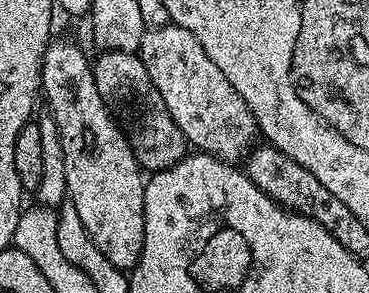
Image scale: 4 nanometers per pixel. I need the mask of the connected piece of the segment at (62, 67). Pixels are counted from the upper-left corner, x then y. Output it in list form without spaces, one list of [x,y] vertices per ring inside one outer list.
[[[61,38],[50,41],[45,47],[41,61],[41,85],[43,98],[49,101],[48,113],[53,115],[59,140],[63,148],[63,169],[67,171],[67,191],[83,226],[95,242],[96,248],[106,256],[115,268],[129,272],[137,265],[143,252],[143,196],[145,195],[146,175],[133,154],[130,139],[113,124],[109,116],[107,99],[99,96],[95,88],[95,76],[90,59],[73,42]]]

